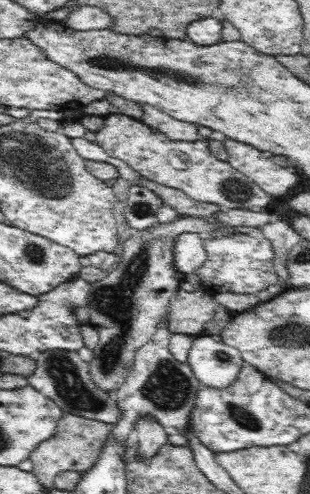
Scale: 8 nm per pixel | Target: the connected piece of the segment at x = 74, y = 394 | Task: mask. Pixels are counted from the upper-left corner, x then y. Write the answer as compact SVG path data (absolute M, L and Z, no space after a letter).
M53 350L29 355L37 364L37 369L30 375L28 383L45 397L52 399L62 410L63 414L73 414L100 420L114 425L122 415L118 410L115 393L100 389L90 378L90 365L80 359L77 352Z

